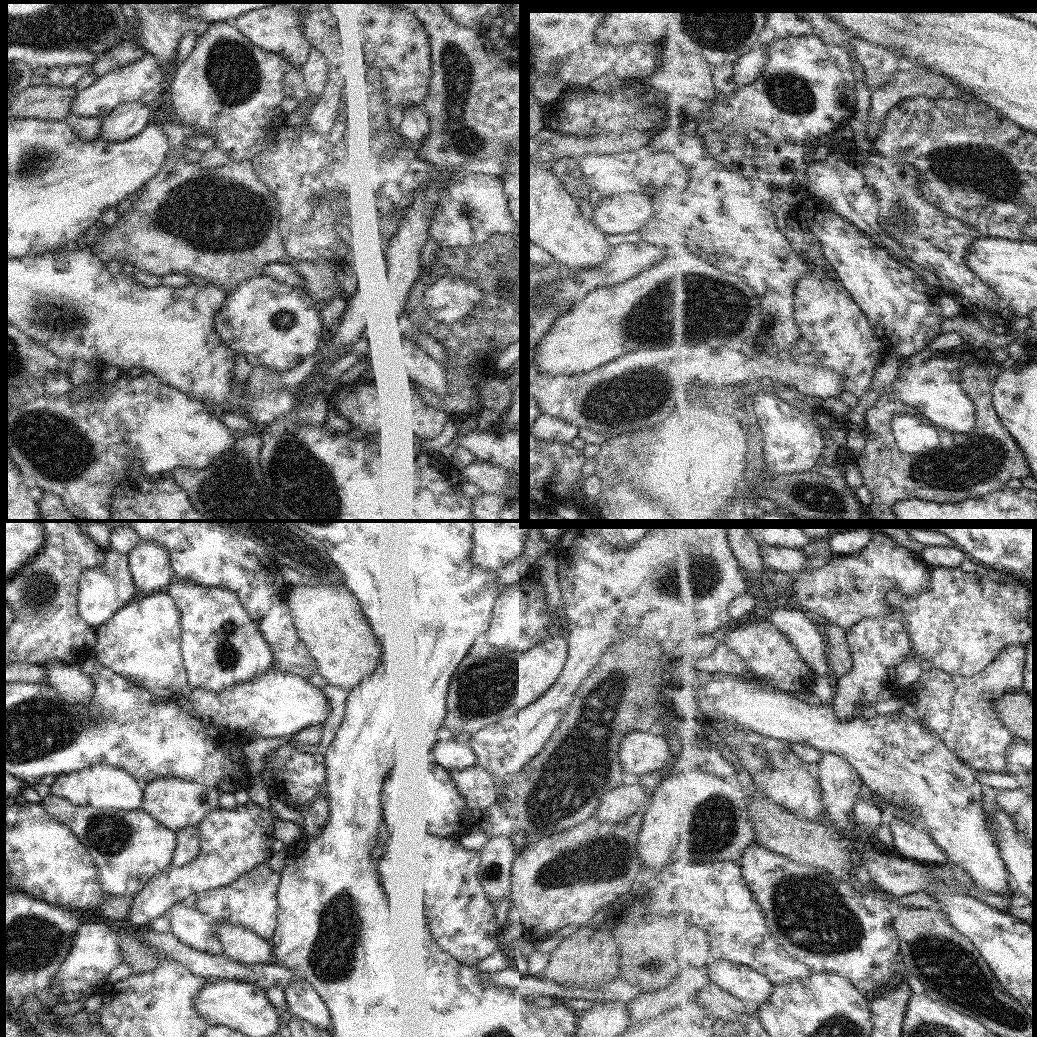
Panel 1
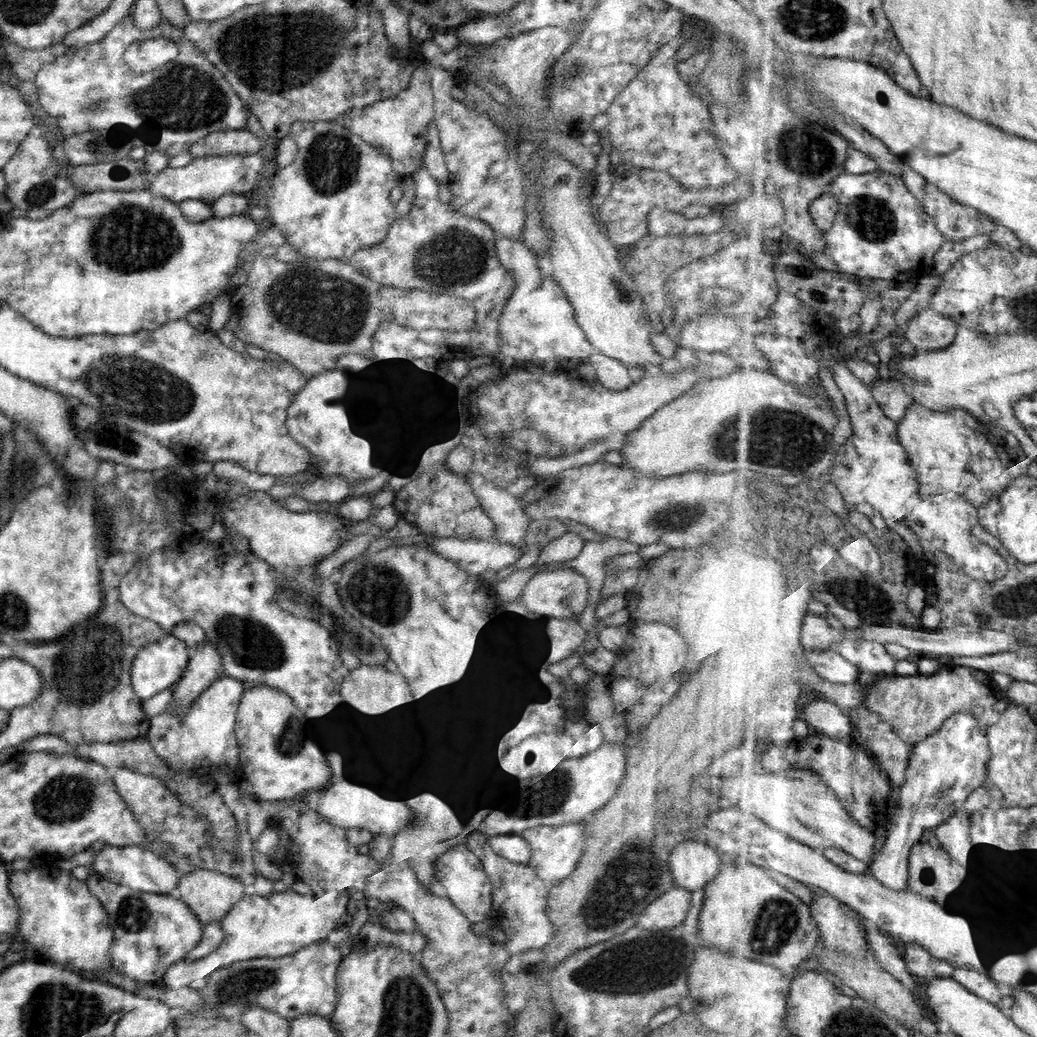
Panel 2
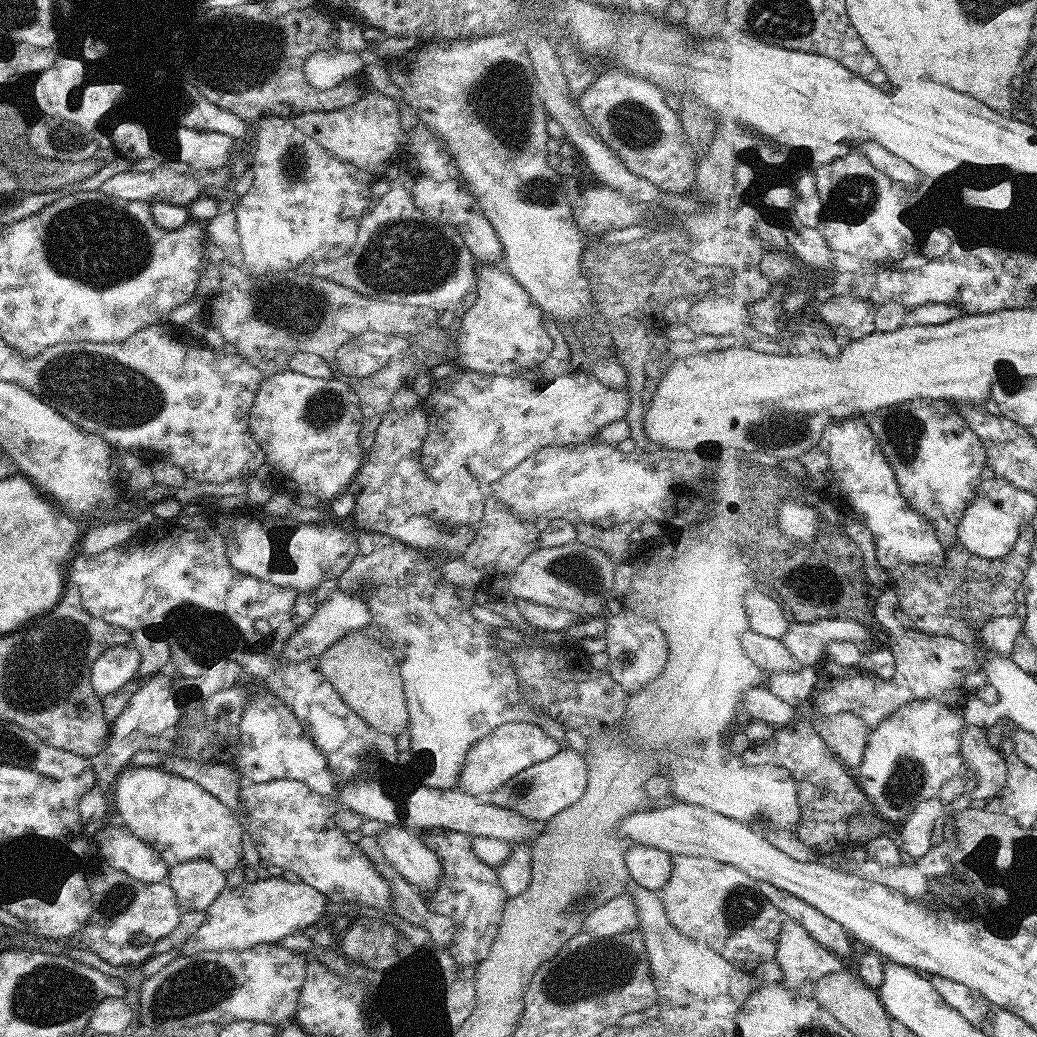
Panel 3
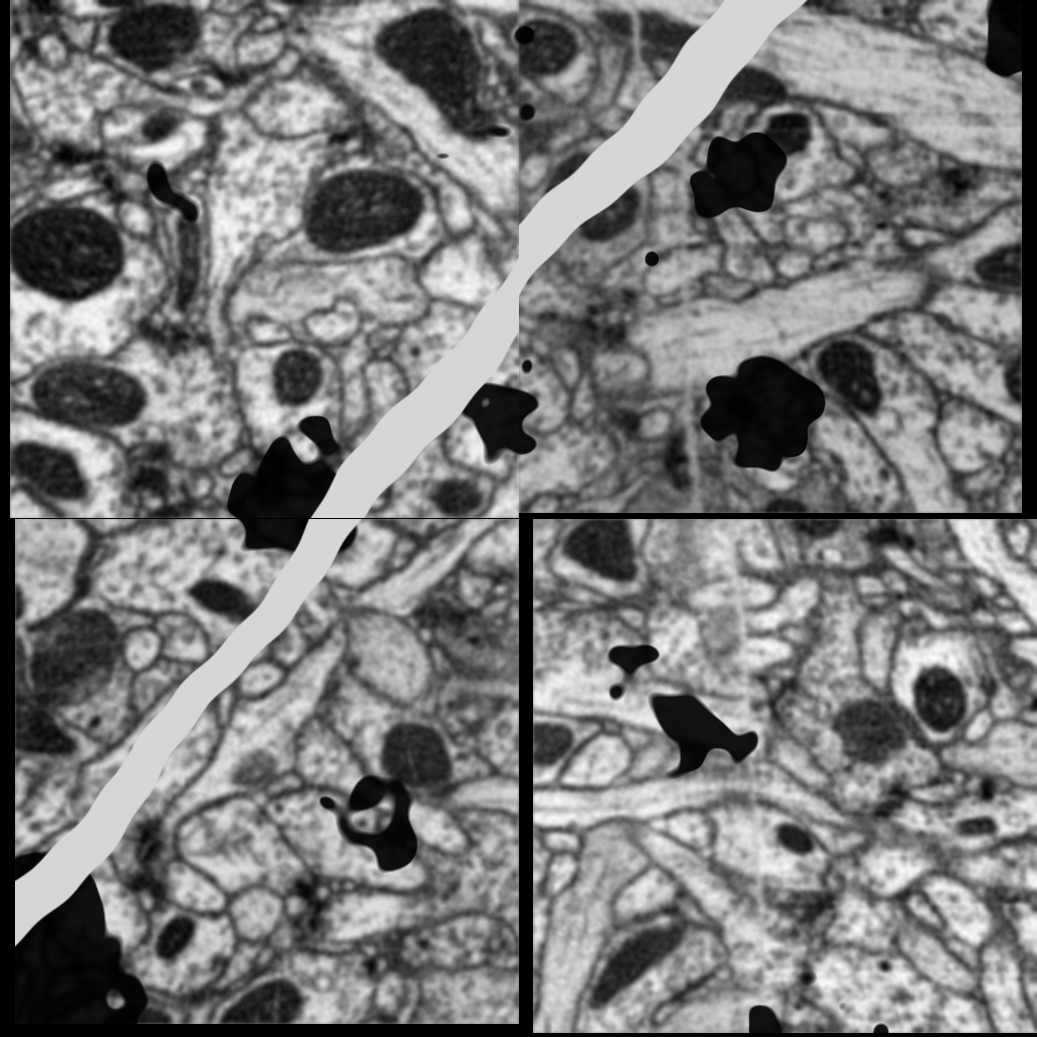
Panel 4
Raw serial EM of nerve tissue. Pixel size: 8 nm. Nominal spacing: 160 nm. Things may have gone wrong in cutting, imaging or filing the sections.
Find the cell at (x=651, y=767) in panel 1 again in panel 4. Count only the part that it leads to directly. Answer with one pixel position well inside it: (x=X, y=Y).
(x=692, y=829)

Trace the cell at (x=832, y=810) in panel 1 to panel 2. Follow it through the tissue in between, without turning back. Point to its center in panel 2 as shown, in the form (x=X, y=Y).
(x=943, y=770)

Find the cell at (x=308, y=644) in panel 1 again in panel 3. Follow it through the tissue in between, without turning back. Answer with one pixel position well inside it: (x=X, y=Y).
(x=360, y=669)

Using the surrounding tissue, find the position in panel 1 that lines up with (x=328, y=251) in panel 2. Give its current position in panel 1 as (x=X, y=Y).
(x=232, y=159)

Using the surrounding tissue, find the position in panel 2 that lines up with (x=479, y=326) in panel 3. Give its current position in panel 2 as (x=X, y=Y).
(x=514, y=324)

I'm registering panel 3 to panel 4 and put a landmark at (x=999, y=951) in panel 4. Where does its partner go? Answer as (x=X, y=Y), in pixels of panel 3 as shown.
(x=932, y=1029)

